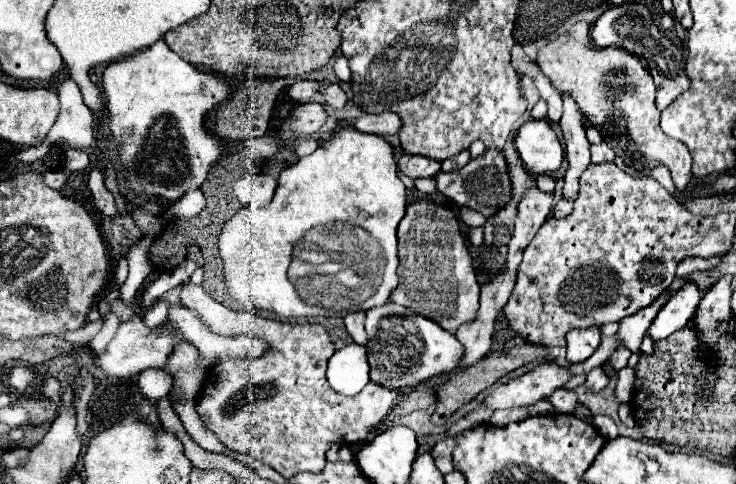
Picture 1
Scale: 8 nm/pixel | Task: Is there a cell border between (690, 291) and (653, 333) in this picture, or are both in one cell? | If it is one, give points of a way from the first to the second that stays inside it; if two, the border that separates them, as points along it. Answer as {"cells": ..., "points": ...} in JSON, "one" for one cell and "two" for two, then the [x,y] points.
{"cells":"one","points":[[675,319]]}

